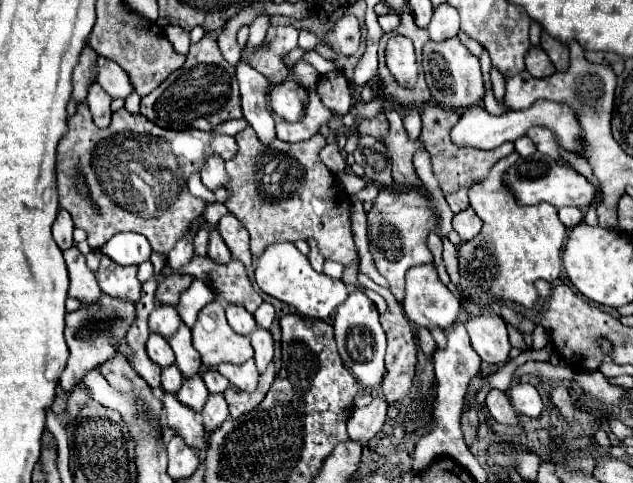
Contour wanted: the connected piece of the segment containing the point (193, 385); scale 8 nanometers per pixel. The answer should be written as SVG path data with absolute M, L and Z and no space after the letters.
M196 375L196 377L184 379L182 389L178 391L176 399L180 399L182 405L188 405L188 407L194 409L196 413L200 413L202 407L204 407L204 403L206 403L206 399L208 399L208 389L206 389L202 377Z

